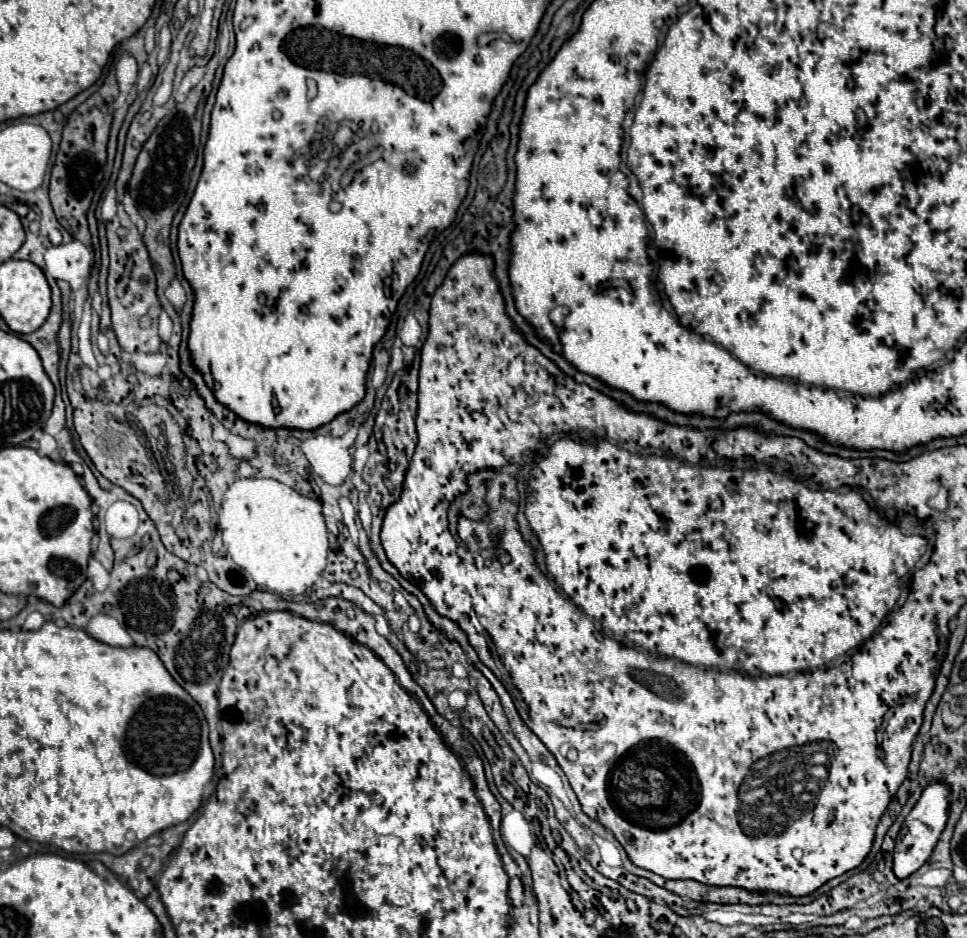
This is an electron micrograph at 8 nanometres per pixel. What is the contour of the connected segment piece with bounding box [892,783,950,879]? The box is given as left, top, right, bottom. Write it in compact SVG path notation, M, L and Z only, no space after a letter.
M932 783L924 789L920 801L914 805L914 809L908 813L904 825L900 831L906 831L904 835L900 835L896 839L896 847L894 847L894 865L892 871L898 879L906 879L910 877L914 871L918 871L930 857L934 845L940 839L940 833L944 831L946 819L948 819L948 793L950 789L942 783Z

